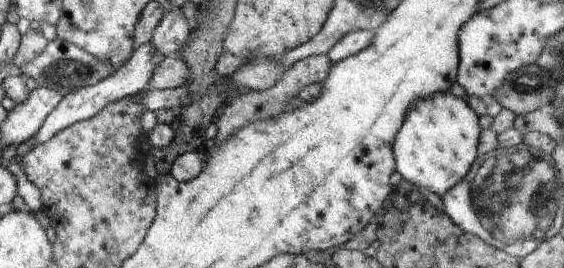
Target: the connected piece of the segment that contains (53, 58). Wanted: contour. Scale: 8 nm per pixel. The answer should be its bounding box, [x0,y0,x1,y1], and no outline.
[20,38,113,96]

